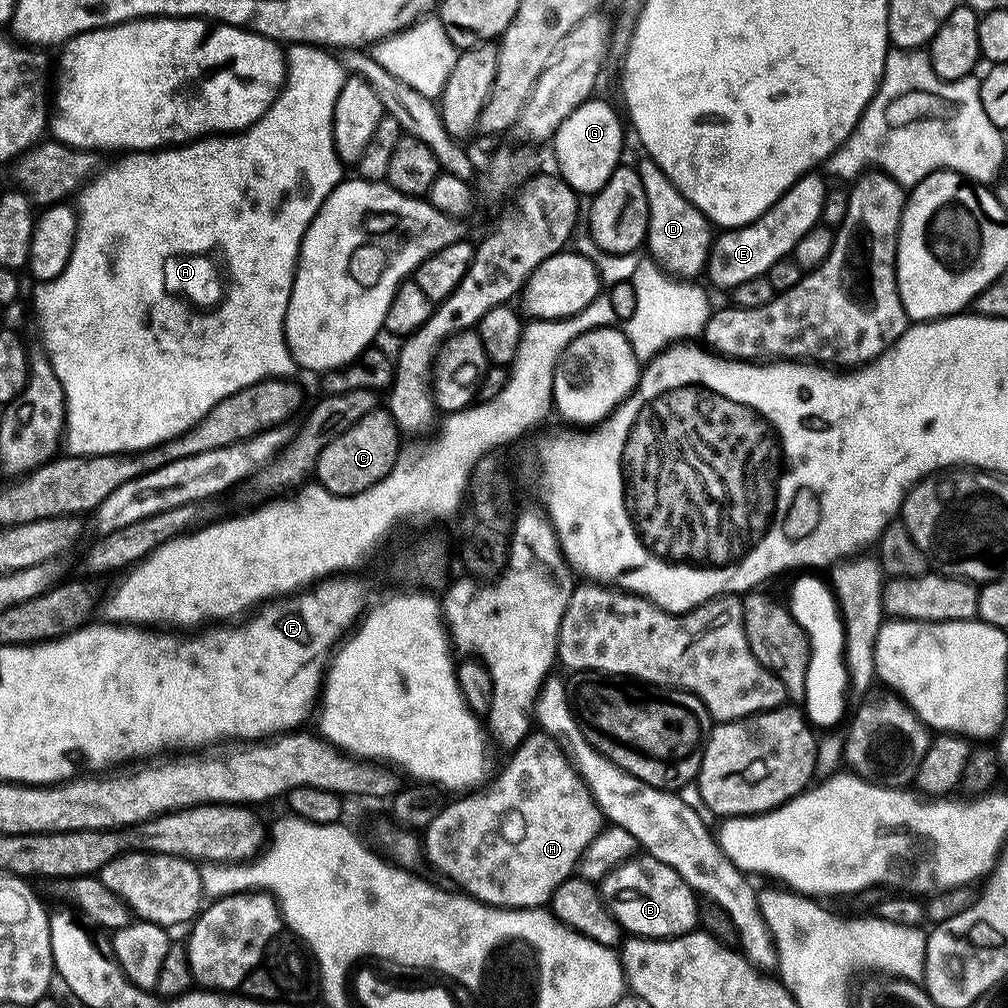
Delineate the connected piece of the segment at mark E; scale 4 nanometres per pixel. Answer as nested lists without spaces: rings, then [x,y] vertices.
[[[813,170],[802,178],[798,178],[798,182],[794,182],[794,186],[790,186],[790,190],[782,193],[761,216],[754,218],[754,222],[750,222],[741,228],[730,228],[721,231],[713,239],[712,249],[708,255],[706,277],[708,276],[709,282],[714,287],[733,290],[740,283],[746,282],[747,279],[754,279],[759,276],[767,277],[770,266],[774,266],[774,262],[778,262],[784,256],[790,256],[795,253],[798,242],[802,239],[802,234],[806,234],[806,230],[810,230],[820,224],[822,202],[826,202],[826,194],[830,184],[823,175],[820,177],[818,173],[819,171]]]

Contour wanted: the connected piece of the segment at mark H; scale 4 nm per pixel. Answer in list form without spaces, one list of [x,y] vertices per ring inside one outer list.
[[[533,731],[521,740],[511,755],[496,781],[494,778],[483,790],[457,795],[441,807],[438,815],[423,829],[423,859],[427,867],[441,872],[456,883],[453,885],[457,889],[484,904],[492,904],[495,908],[542,908],[551,901],[554,890],[577,871],[580,855],[590,842],[594,842],[606,821],[584,779],[576,773],[568,753],[554,737]]]

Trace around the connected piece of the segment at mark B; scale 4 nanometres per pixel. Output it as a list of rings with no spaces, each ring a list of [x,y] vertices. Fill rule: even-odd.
[[[647,854],[622,862],[599,881],[600,896],[625,933],[645,938],[682,936],[698,924],[698,896],[670,866]]]

